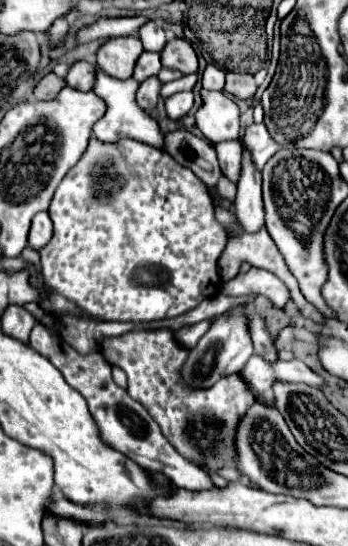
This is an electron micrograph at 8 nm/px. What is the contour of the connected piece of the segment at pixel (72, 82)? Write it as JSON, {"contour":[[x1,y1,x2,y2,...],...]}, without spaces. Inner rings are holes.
{"contour":[[77,61,67,73,67,85,79,91,91,91,95,83,97,65,91,61]]}

